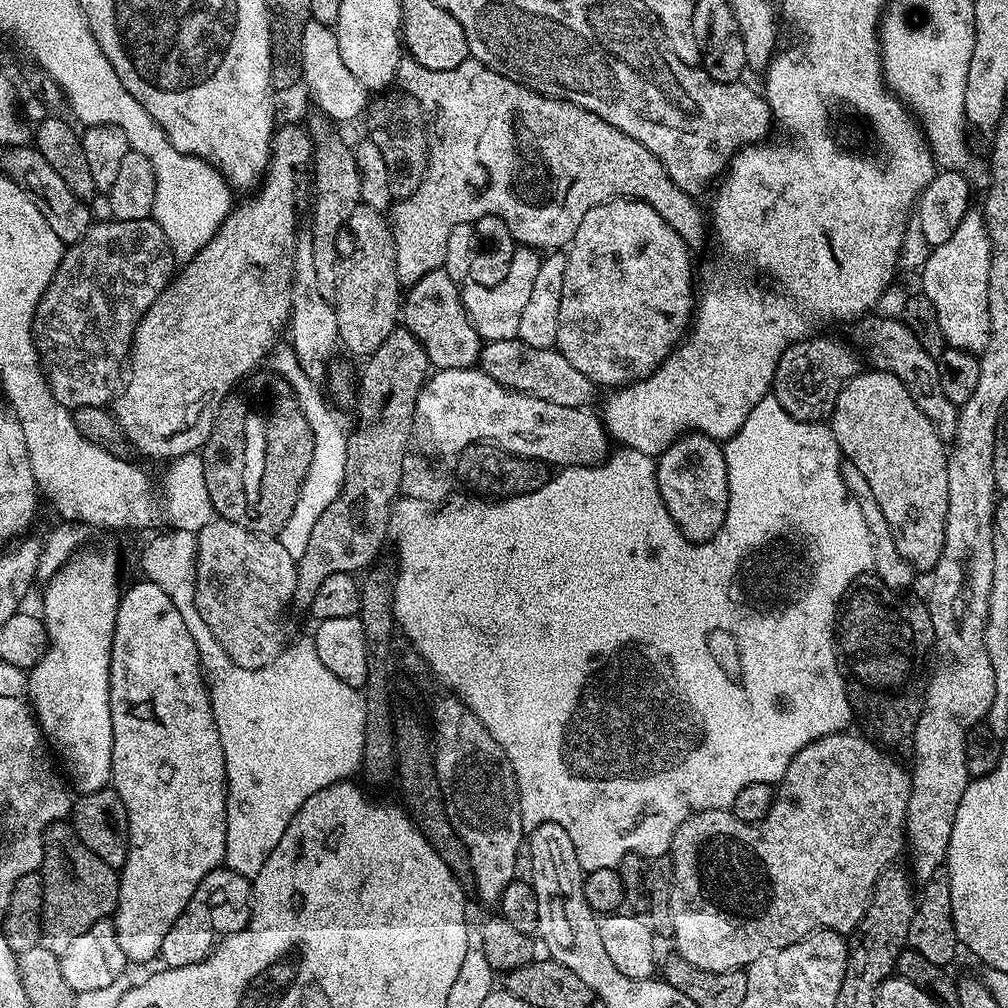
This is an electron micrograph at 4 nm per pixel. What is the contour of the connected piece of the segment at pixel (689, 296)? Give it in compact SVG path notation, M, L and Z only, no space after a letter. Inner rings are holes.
M617 198L594 206L594 210L588 211L586 218L582 218L582 223L578 225L578 230L566 249L568 261L566 262L566 278L562 278L562 302L558 306L556 351L563 354L566 362L574 366L574 370L582 370L582 374L586 374L586 378L597 386L603 386L603 384L627 386L651 376L663 364L664 359L685 339L694 319L698 292L695 287L692 289L692 256L688 252L691 251L689 245L684 243L683 236L673 230L670 222L666 222L666 218L662 218L662 214L658 214L658 210L654 210L654 206L650 206L644 200Z

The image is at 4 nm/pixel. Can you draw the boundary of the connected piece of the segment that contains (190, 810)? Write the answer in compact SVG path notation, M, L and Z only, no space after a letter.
M141 579L141 584L136 584L133 588L125 587L120 597L120 605L118 606L118 614L116 615L116 629L114 630L114 638L112 639L112 657L109 664L109 720L112 723L112 779L111 787L116 789L117 794L122 798L122 802L126 806L126 814L128 815L128 853L126 854L126 862L123 868L119 869L120 889L118 890L118 902L116 903L116 911L114 913L114 923L116 925L116 933L118 934L118 946L122 946L122 954L125 961L132 962L137 960L138 963L144 964L147 960L156 960L160 955L160 947L162 946L162 938L166 938L166 934L170 934L170 926L174 926L174 922L178 918L178 914L182 914L182 910L186 910L186 902L190 902L190 898L194 894L194 890L198 890L198 886L202 882L202 878L206 878L206 874L210 874L214 869L224 864L224 851L226 850L226 798L228 797L228 779L226 778L226 762L222 754L222 742L218 738L218 730L214 722L214 714L212 713L212 702L208 698L208 689L204 679L203 671L200 667L200 655L198 647L194 644L193 638L186 630L182 617L178 614L177 607L170 602L169 595L156 586L154 582L148 579Z

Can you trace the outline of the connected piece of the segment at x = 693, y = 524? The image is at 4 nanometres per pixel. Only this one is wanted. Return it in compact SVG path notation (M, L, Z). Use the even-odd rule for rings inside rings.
M698 431L681 435L656 460L656 481L662 494L662 502L676 523L676 529L693 544L702 544L712 540L718 534L728 509L728 473L730 466L724 457L721 441L711 440Z

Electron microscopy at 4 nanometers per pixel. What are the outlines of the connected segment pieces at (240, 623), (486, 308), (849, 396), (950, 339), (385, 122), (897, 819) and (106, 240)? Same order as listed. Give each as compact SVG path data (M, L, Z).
M214 518L209 524L202 526L200 532L196 533L196 546L196 589L194 590L194 598L196 599L198 614L201 615L202 622L206 622L207 626L210 626L214 638L223 646L229 658L240 668L261 668L277 660L286 647L284 628L280 623L284 620L284 611L290 608L292 604L292 595L296 589L296 566L298 560L290 556L289 551L282 546L282 542L275 535L265 534L263 532L251 532L234 522L219 518Z
M523 246L515 249L508 261L508 273L498 286L482 286L471 282L462 288L464 308L468 312L472 325L480 335L481 341L514 340L518 337L518 318L522 318L522 309L530 299L530 290L534 286L534 278L538 275L541 257L533 249Z
M857 372L838 394L830 427L841 457L858 466L870 482L874 502L882 506L896 535L900 556L913 569L935 568L946 534L948 452L930 418L918 410L908 387L889 372Z
M970 210L962 218L962 222L946 238L946 242L935 245L931 249L928 261L924 264L924 273L920 276L922 295L934 302L934 310L938 310L938 326L942 326L942 334L947 347L961 348L967 352L983 353L990 342L990 306L988 305L988 283L990 282L990 262L992 261L992 243L988 237L988 227L984 225L983 215L979 211Z
M391 92L377 95L369 103L366 111L367 135L374 142L374 146L382 150L382 158L386 158L386 166L394 185L395 195L407 198L420 189L420 184L428 172L430 128L426 123L426 108L422 100L420 104L419 98L411 96L408 92Z
M845 730L842 732L835 732L833 736L823 736L814 742L810 742L802 750L798 750L798 754L794 754L794 758L790 762L790 766L786 770L786 774L780 781L778 787L774 792L774 799L770 806L770 814L766 814L764 820L758 821L756 824L747 824L742 822L735 816L731 810L723 808L707 808L705 812L693 812L692 817L686 822L682 822L682 826L678 826L678 830L672 839L672 847L670 849L670 867L672 870L672 891L675 895L672 899L672 909L675 912L676 932L679 932L680 948L675 955L681 960L690 962L690 966L694 966L698 970L706 970L707 972L735 972L737 970L747 969L749 964L753 964L758 957L767 952L773 952L779 948L790 946L794 942L798 942L806 934L817 932L819 928L825 928L831 932L839 932L841 934L851 934L859 926L860 919L866 914L867 906L871 898L872 889L875 886L876 879L889 865L897 858L896 855L903 853L906 848L906 825L908 822L908 803L910 802L910 794L912 793L912 774L907 767L903 768L894 757L891 756L891 751L885 750L879 743L873 742L867 735L859 734L860 736L851 736L851 731Z
M151 218L146 220L107 219L102 221L101 224L100 221L93 223L92 227L88 229L88 233L78 243L69 244L65 247L64 257L60 259L56 277L50 282L50 286L42 294L42 298L36 307L36 317L32 319L32 338L36 341L37 345L43 348L42 367L50 390L54 394L54 398L58 398L58 402L70 410L75 410L82 406L98 406L99 408L103 408L113 399L114 393L118 388L118 381L122 376L122 369L125 367L132 350L132 339L136 333L138 322L144 317L146 310L150 310L152 303L168 287L170 281L173 279L174 269L178 264L176 257L172 254L172 247L166 238L166 234L162 230L162 226L158 226L155 220Z

